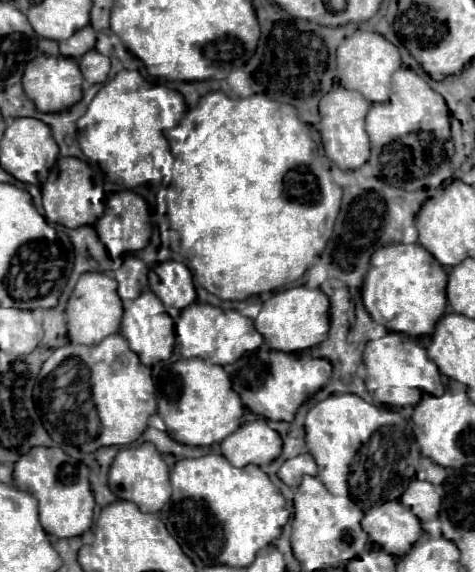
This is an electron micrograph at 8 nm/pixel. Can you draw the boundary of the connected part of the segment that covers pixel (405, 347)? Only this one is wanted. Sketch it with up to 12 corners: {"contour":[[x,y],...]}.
{"contour":[[403,333],[369,341],[375,403],[417,405],[445,391],[425,349]]}

